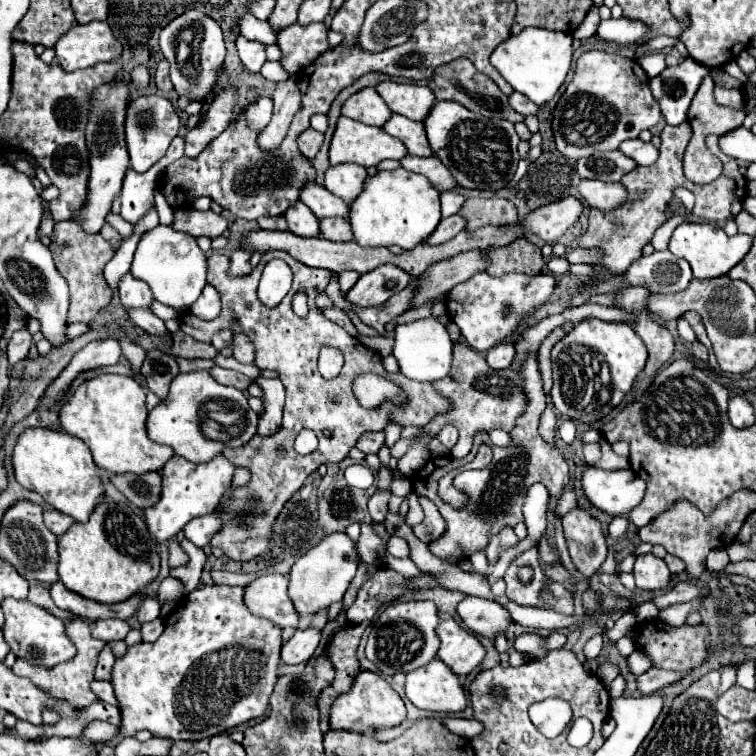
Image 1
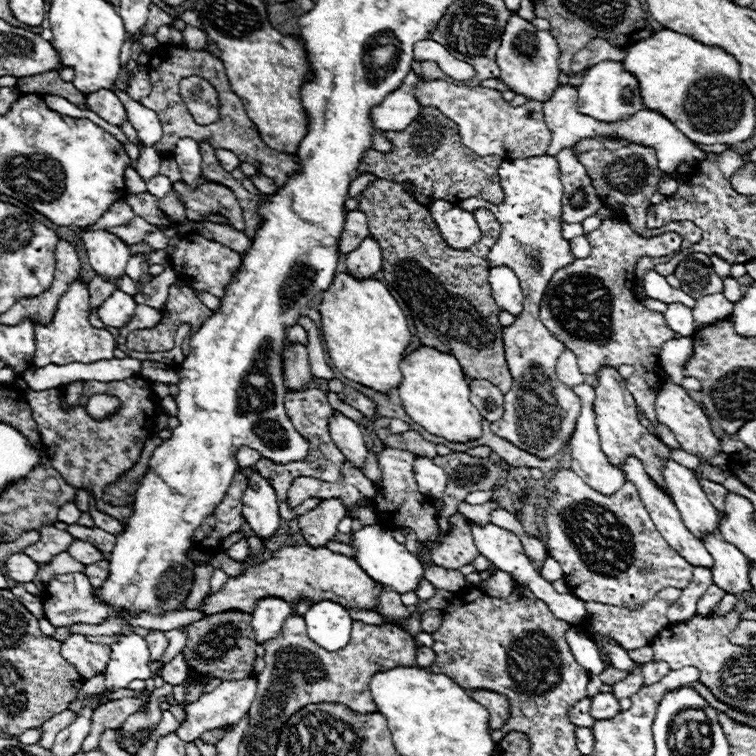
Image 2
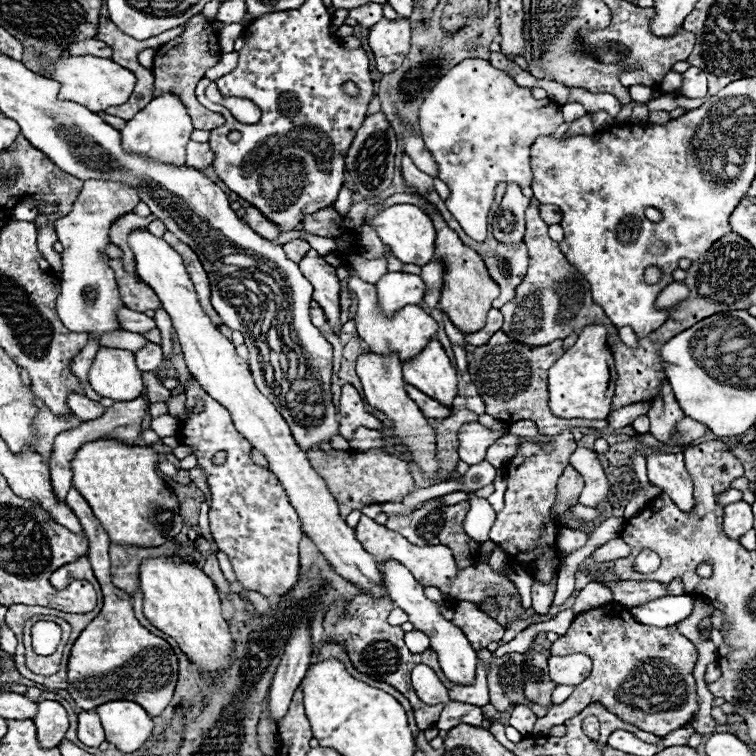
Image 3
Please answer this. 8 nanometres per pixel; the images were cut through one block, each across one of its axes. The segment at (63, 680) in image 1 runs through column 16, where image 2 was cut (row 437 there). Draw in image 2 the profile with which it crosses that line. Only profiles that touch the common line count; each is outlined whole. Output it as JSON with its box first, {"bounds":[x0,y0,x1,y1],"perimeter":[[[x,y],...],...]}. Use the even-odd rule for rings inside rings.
{"bounds":[540,220,682,448],"perimeter":[[[604,220],[598,230],[586,236],[592,252],[584,260],[556,270],[540,306],[540,320],[544,326],[564,342],[578,358],[580,372],[594,376],[602,364],[620,366],[632,364],[636,370],[628,378],[628,390],[636,400],[638,412],[642,412],[654,426],[658,438],[670,446],[680,448],[672,430],[656,418],[656,396],[662,388],[658,372],[658,352],[662,344],[674,338],[674,332],[666,326],[664,316],[642,306],[634,296],[636,274],[634,266],[640,256],[666,256],[680,250],[682,238],[678,234],[662,234],[656,238],[638,236],[626,220]]]}

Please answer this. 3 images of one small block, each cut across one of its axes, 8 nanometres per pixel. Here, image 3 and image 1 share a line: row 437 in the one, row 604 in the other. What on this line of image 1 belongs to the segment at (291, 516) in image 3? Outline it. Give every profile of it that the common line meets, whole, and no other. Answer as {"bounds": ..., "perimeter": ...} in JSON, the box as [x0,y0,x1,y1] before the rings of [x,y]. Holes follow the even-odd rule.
{"bounds":[112,584,282,742],"perimeter":[[[200,584],[164,618],[164,632],[156,642],[128,646],[126,654],[116,658],[112,668],[112,686],[122,716],[118,738],[150,730],[152,736],[172,742],[202,740],[264,716],[278,678],[276,668],[280,664],[282,628],[264,618],[252,616],[248,608],[244,608],[242,592],[244,590],[240,586]]]}

